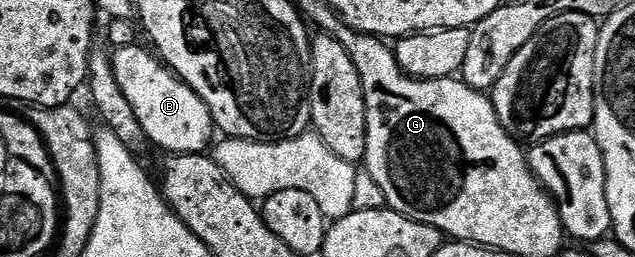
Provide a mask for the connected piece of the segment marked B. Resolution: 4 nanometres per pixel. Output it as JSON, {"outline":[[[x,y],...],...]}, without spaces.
{"outline":[[[133,45],[115,48],[111,52],[114,77],[122,87],[122,93],[126,93],[126,101],[134,105],[134,113],[142,125],[145,140],[164,151],[172,151],[168,153],[173,156],[207,152],[214,134],[210,109],[190,85],[173,74],[171,68],[151,50],[148,51],[143,51],[140,45]]]}

